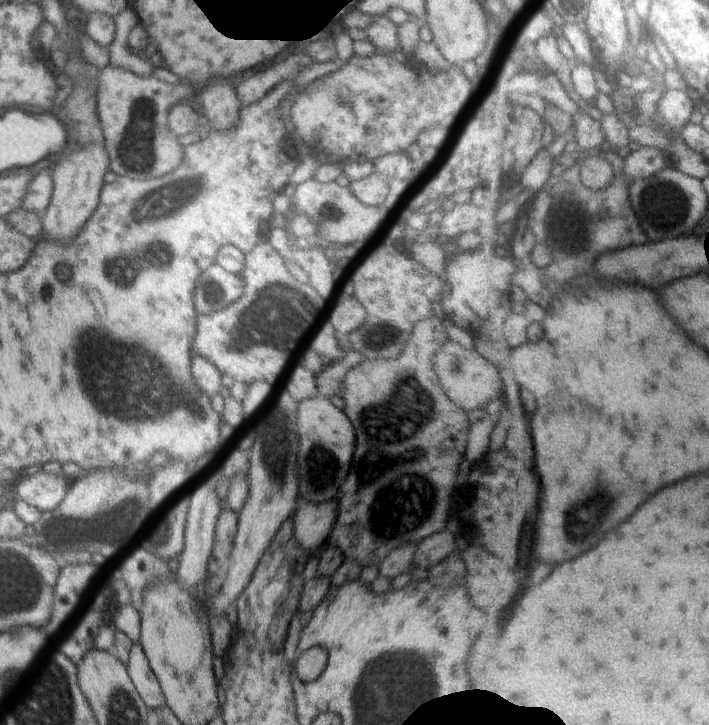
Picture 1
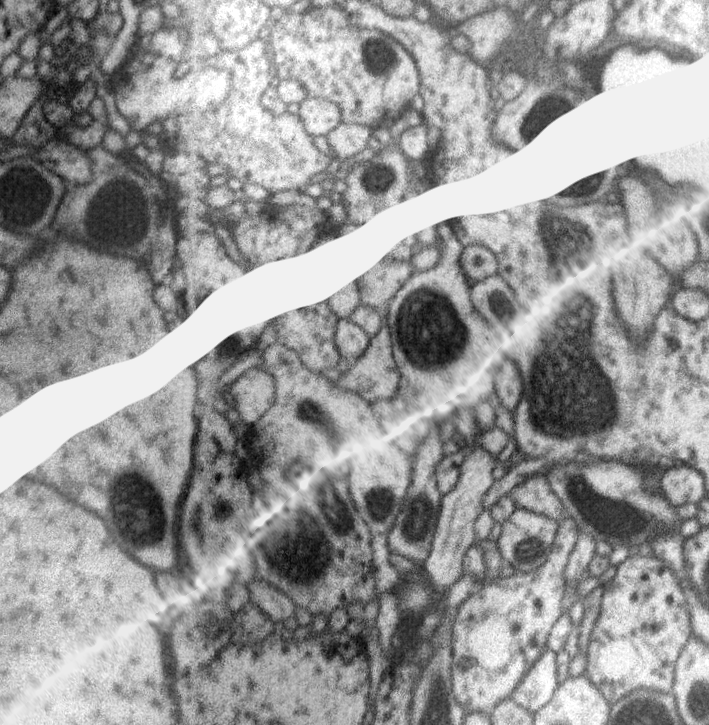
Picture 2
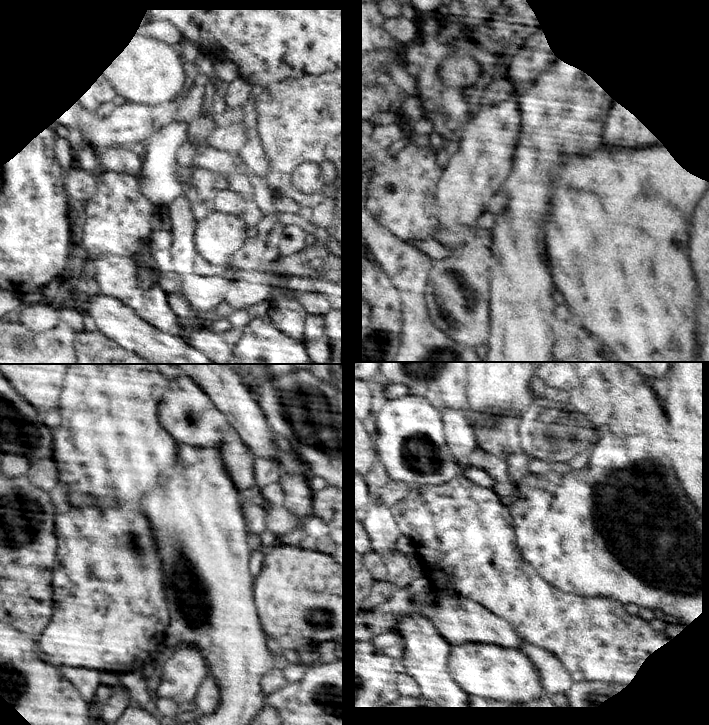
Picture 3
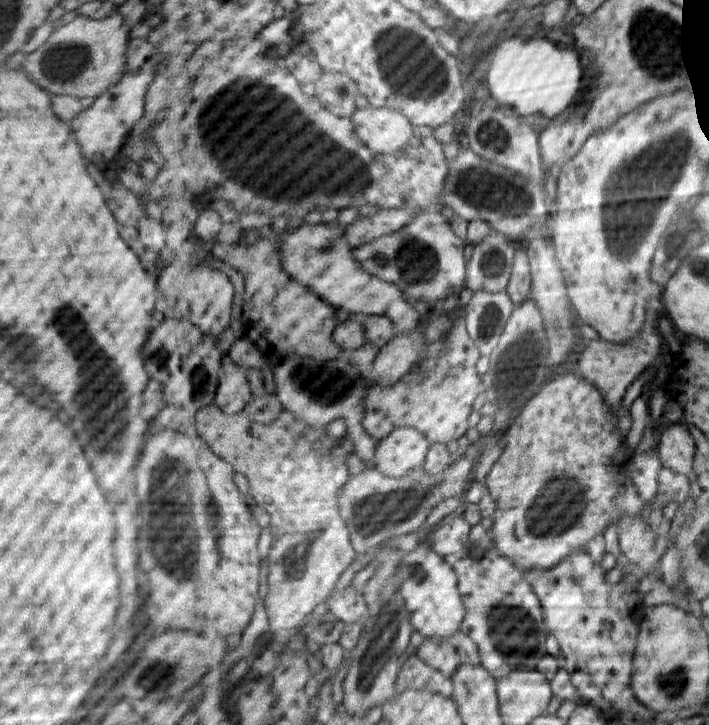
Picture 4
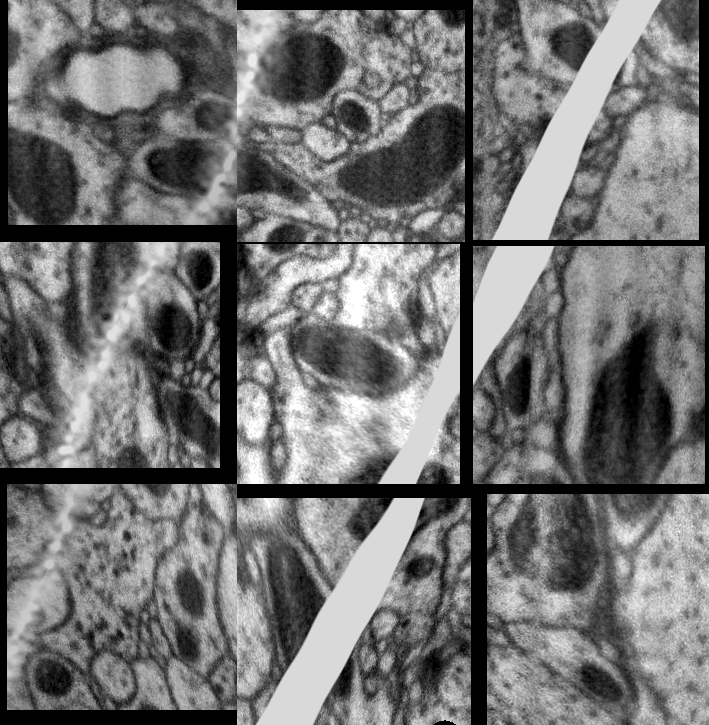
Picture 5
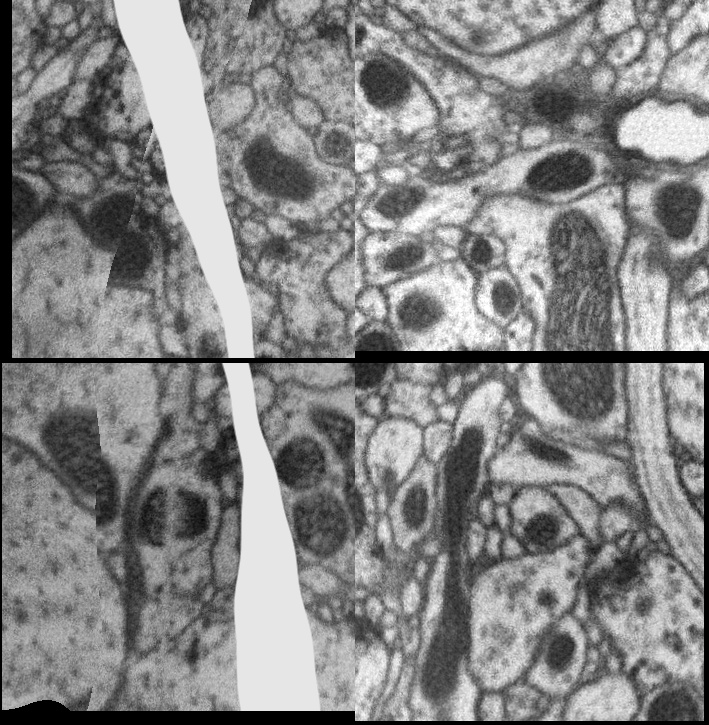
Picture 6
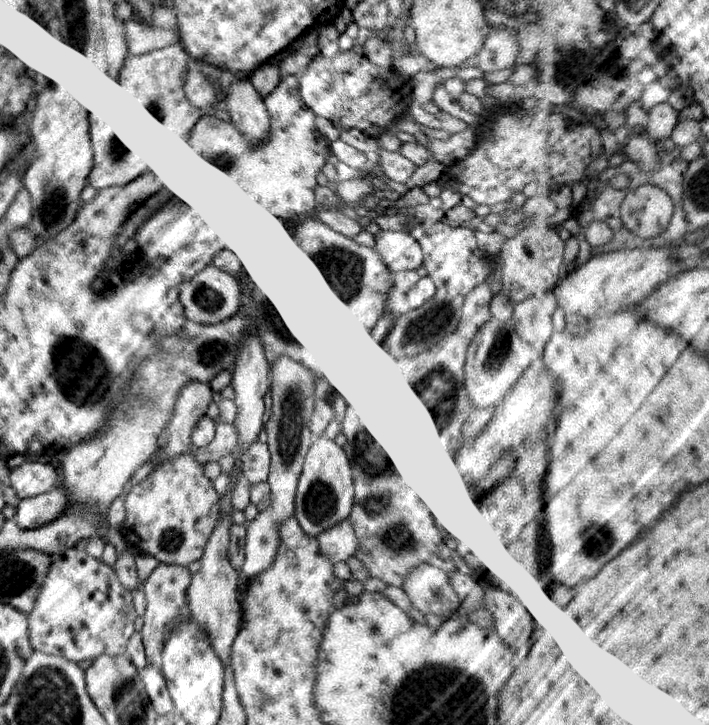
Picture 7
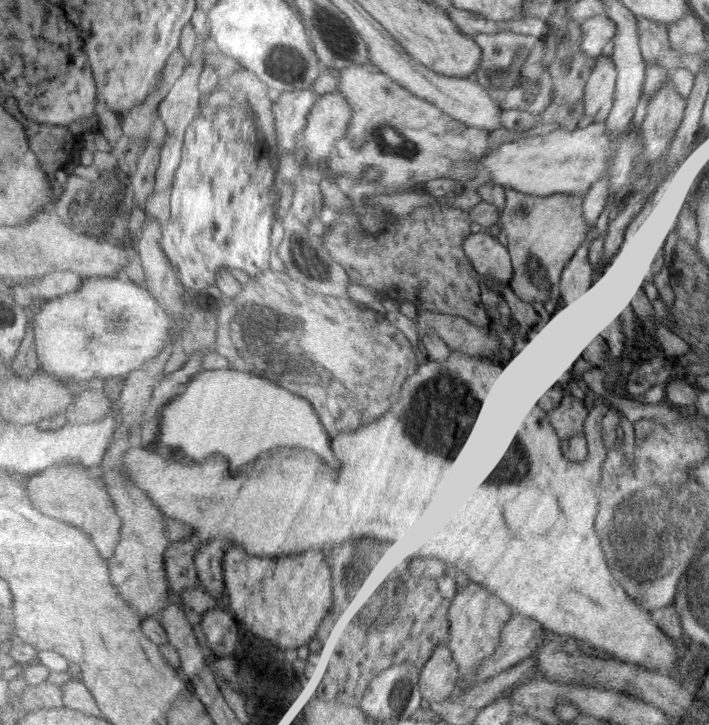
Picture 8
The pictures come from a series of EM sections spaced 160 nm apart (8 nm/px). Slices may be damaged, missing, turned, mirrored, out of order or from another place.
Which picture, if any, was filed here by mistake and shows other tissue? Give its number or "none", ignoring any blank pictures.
8

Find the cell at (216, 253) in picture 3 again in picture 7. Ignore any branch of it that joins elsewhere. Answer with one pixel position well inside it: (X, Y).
(397, 166)

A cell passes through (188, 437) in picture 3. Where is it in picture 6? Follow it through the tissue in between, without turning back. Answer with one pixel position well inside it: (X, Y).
(497, 297)

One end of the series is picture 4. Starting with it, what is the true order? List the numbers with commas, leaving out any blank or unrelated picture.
4, 5, 6, 2, 1, 7, 3

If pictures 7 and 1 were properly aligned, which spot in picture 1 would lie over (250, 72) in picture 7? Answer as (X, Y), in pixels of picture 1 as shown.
(231, 95)

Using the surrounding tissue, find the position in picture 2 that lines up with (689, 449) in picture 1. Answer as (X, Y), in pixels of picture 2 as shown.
(49, 474)

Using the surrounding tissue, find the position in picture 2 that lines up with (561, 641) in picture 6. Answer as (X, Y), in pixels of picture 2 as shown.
(534, 653)

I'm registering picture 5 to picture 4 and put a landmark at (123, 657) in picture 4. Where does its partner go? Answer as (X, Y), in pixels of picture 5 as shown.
(642, 671)

